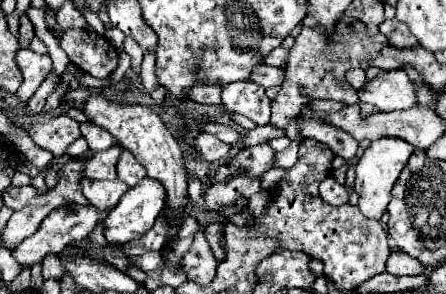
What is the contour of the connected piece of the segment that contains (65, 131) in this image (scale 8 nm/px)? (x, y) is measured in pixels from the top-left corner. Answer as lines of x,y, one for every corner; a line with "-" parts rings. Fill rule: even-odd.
54,115
40,125
30,127
30,137
42,149
48,149
54,157
60,157
72,141
80,137
78,123
68,115

